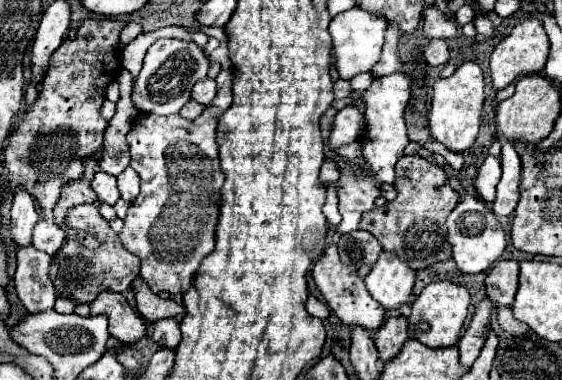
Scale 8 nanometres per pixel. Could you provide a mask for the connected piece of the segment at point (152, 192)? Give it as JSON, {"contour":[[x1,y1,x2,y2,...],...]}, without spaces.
{"contour":[[231,70,219,72,217,96,205,106,205,118,183,120,179,114,139,114,127,134,131,168,141,178,141,192,129,206,119,240,125,250,141,260,141,278,155,294,185,292,201,260,215,248,213,234,225,180,215,136,219,116,233,100,231,76]]}

